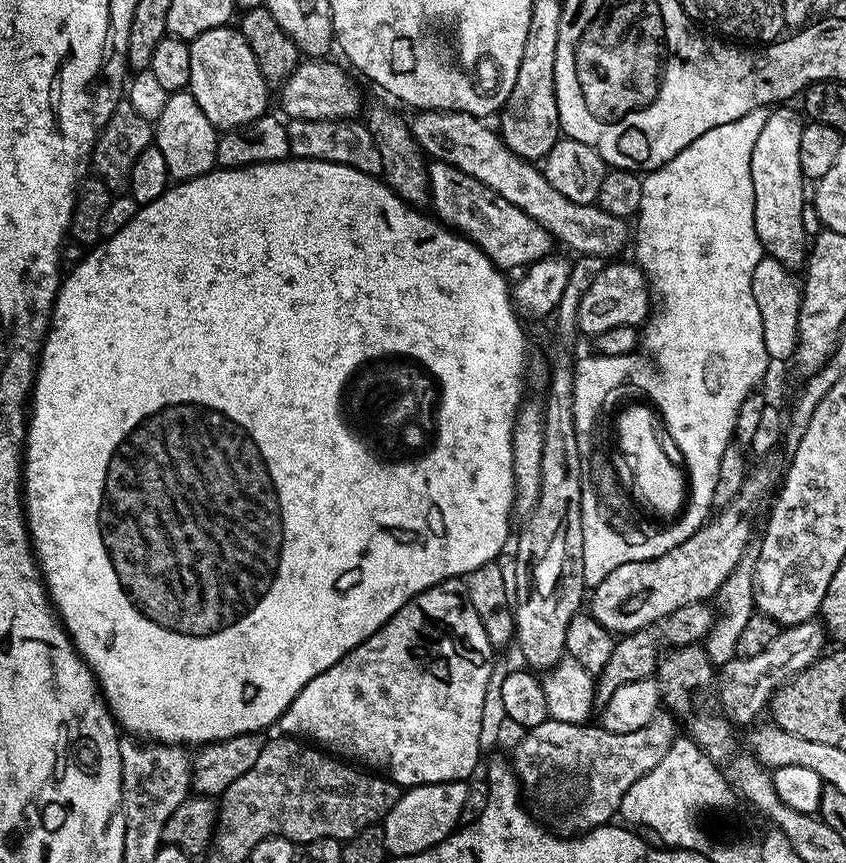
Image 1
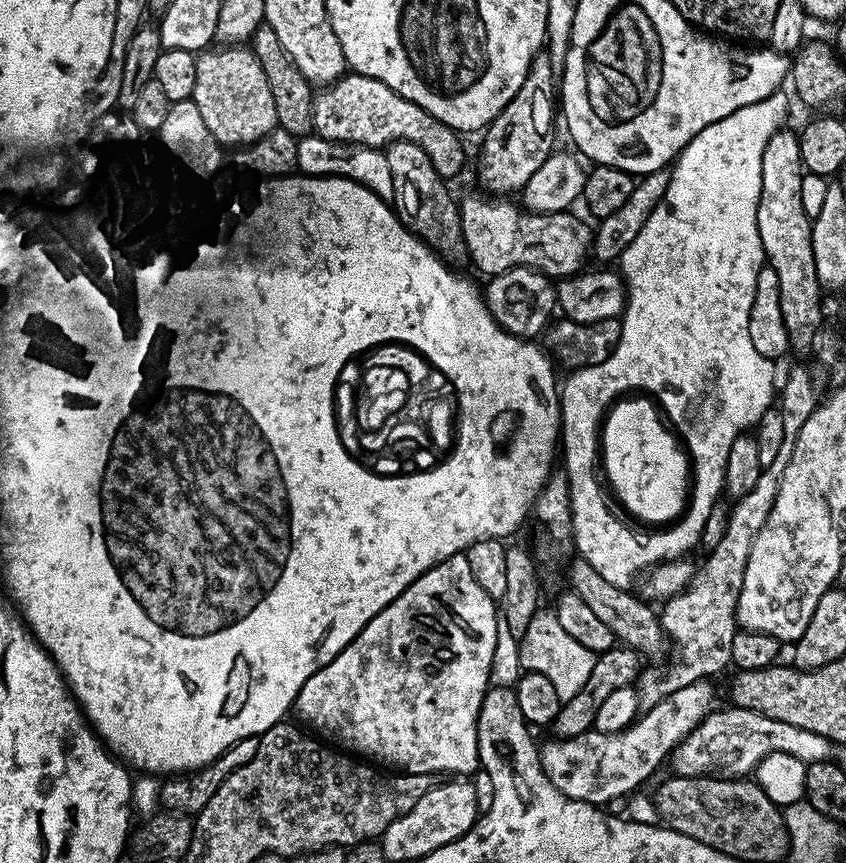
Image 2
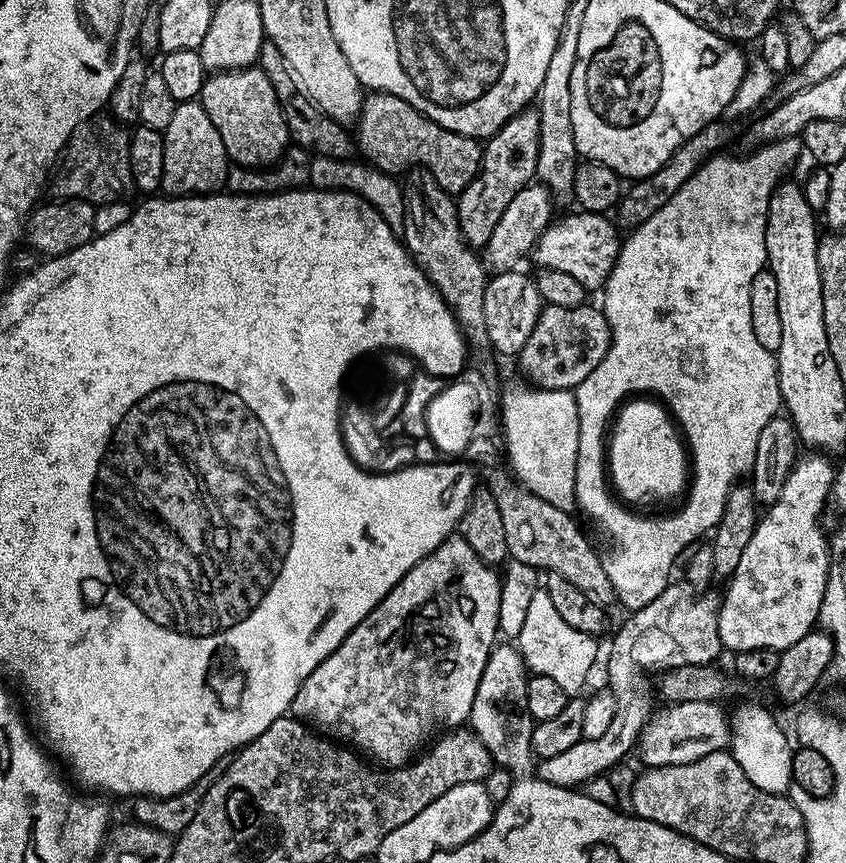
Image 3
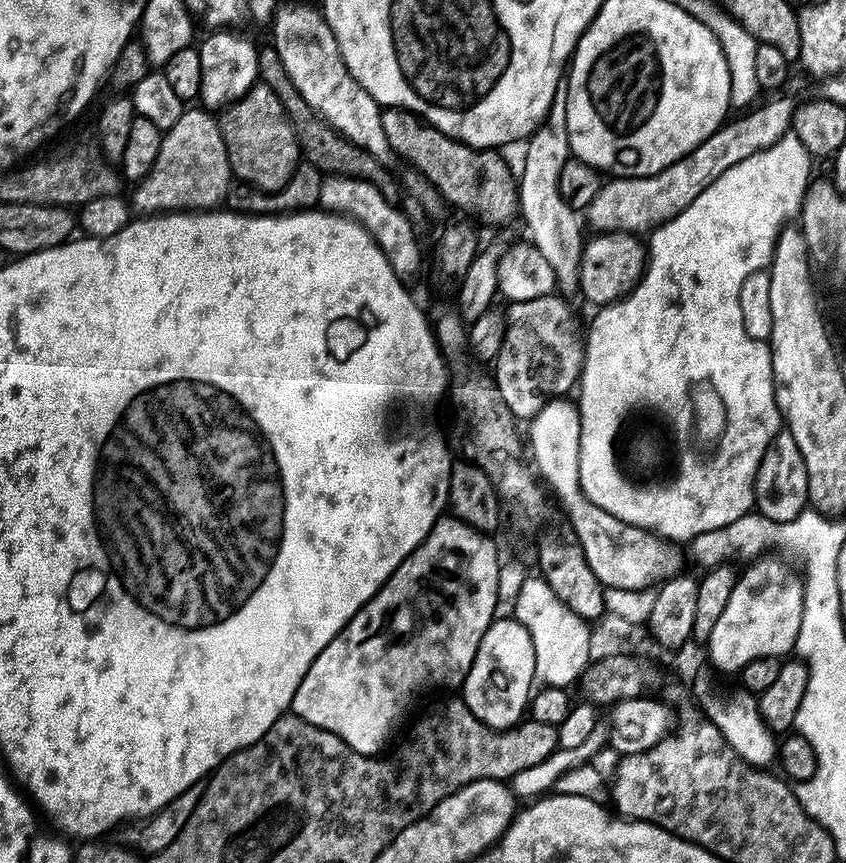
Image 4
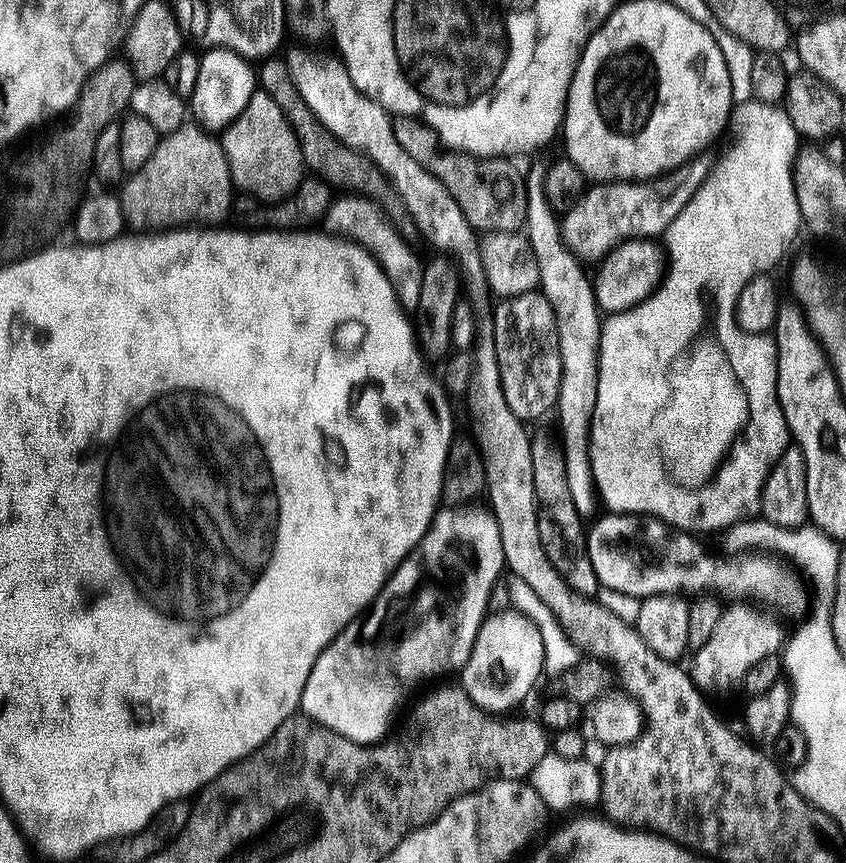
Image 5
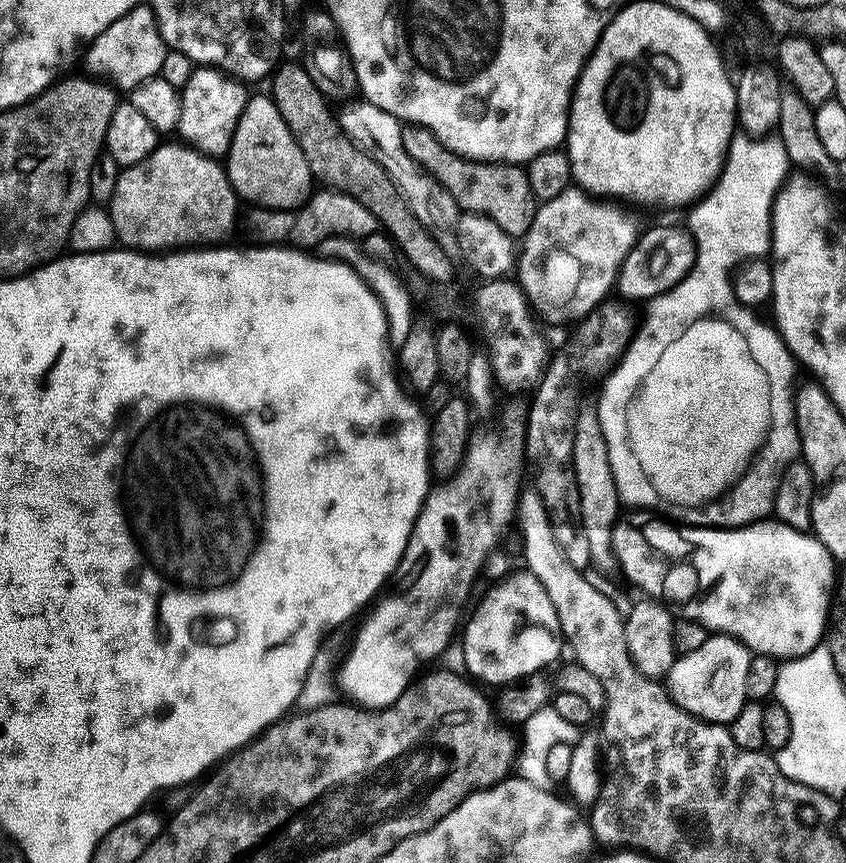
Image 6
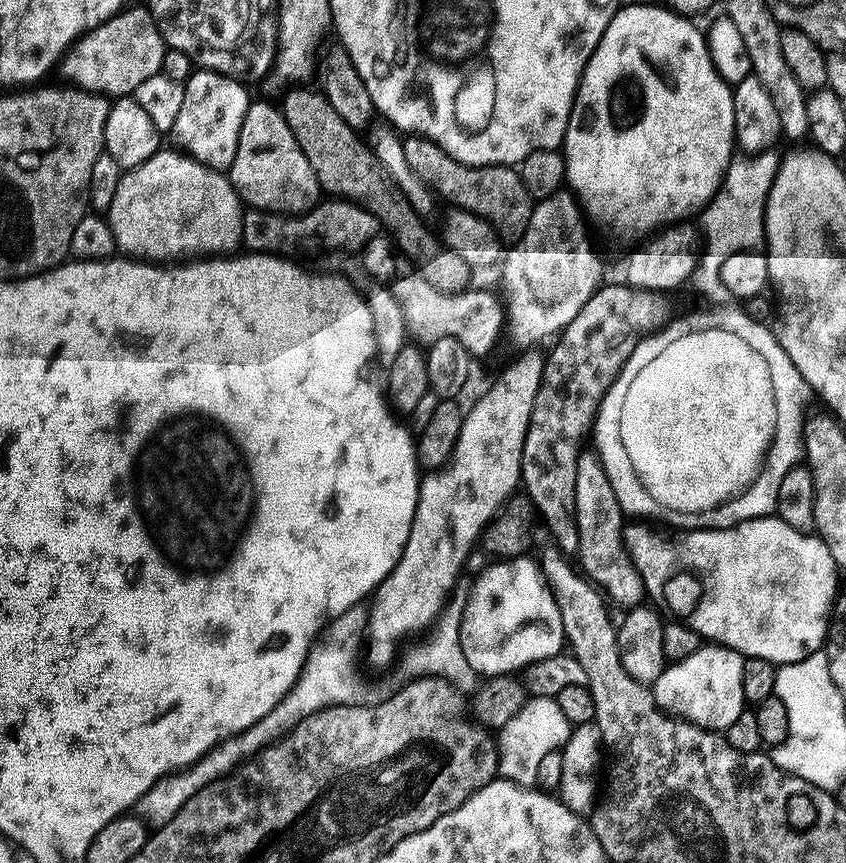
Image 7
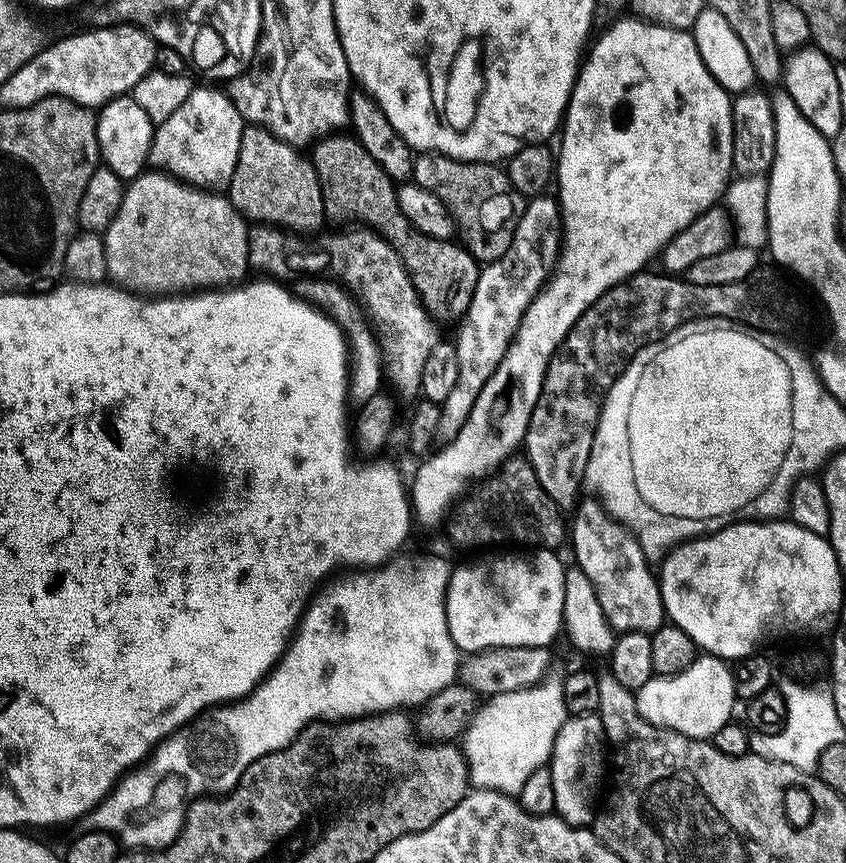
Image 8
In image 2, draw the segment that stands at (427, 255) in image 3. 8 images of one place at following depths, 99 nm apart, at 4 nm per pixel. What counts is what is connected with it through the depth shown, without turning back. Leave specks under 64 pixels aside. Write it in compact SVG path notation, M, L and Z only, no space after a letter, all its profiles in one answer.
M396 140L389 144L386 149L386 162L390 162L390 171L392 171L394 181L394 198L391 203L396 210L396 217L409 228L418 239L432 247L433 252L441 260L449 265L465 263L468 260L468 247L462 234L462 222L460 221L460 205L457 197L452 197L452 192L447 188L445 177L434 170L434 162L430 162L430 154L422 150L422 146L414 146L414 142L405 140Z

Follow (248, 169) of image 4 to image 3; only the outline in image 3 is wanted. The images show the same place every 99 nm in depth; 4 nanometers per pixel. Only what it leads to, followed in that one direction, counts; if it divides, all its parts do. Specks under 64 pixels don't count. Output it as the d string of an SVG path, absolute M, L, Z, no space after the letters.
M259 66L241 68L238 72L217 72L205 79L198 102L206 110L214 130L226 146L226 154L233 165L241 168L270 168L290 146L288 127L270 86L270 78Z

